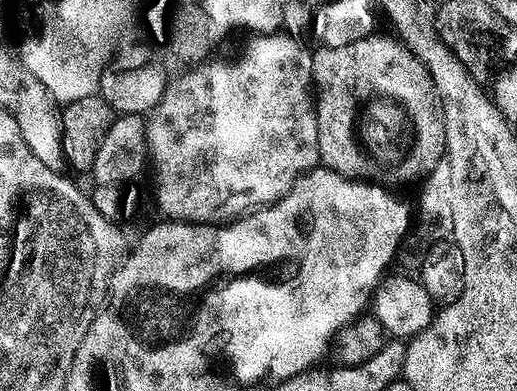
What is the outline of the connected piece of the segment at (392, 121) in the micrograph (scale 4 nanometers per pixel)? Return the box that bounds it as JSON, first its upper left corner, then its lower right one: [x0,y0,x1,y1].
[309,34,447,186]

